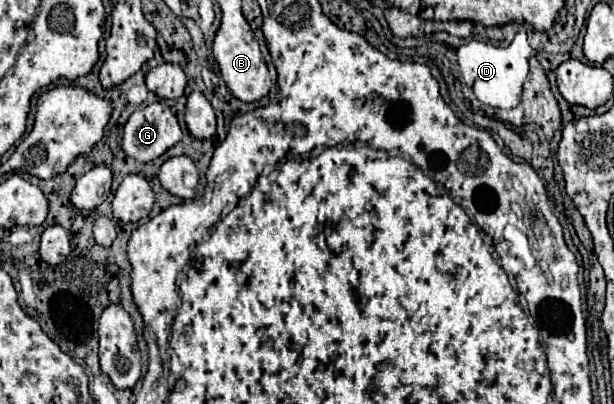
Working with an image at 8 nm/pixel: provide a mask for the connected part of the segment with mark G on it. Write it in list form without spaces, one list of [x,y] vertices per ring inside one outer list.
[[[164,102],[138,108],[124,124],[122,148],[128,156],[150,162],[182,140],[178,118]]]

